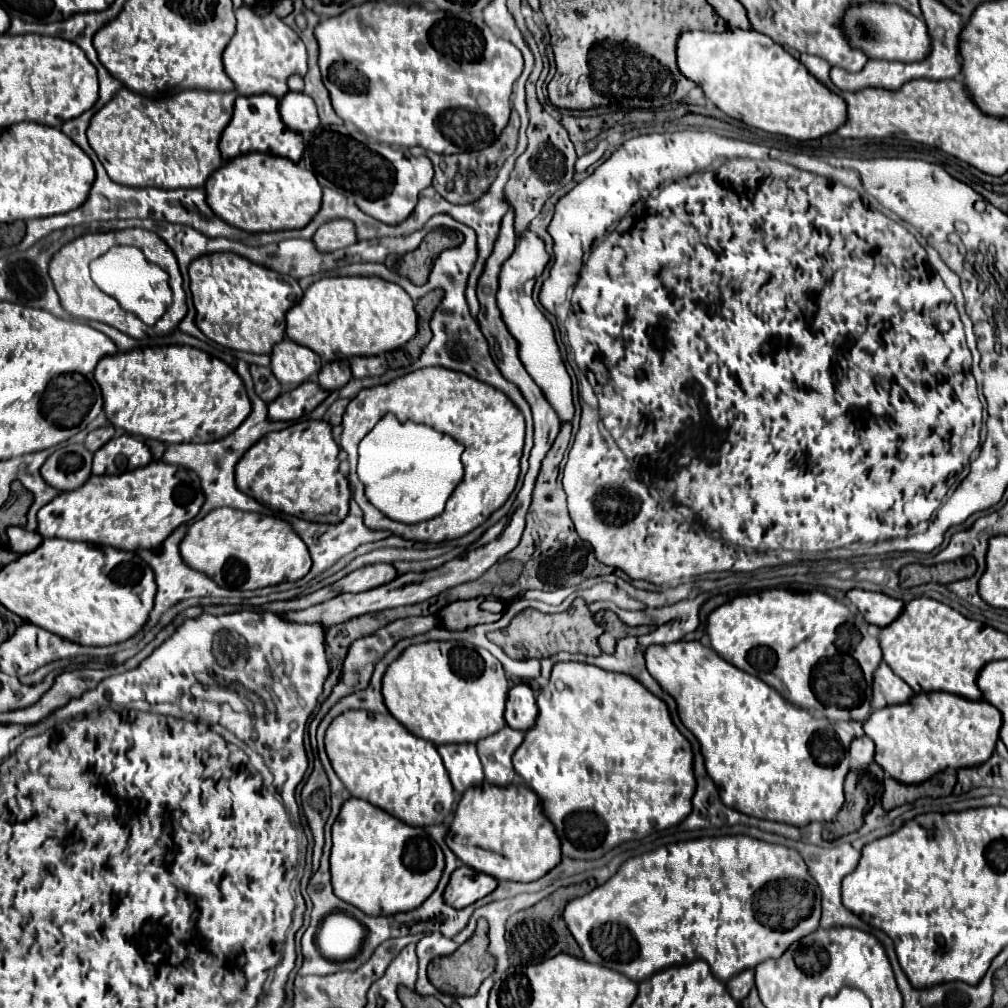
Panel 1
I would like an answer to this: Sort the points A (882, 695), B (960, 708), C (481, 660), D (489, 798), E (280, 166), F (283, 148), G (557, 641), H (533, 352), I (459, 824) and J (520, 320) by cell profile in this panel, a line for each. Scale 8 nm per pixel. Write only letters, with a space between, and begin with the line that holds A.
A
B
C
D I
E
F
G
H J

